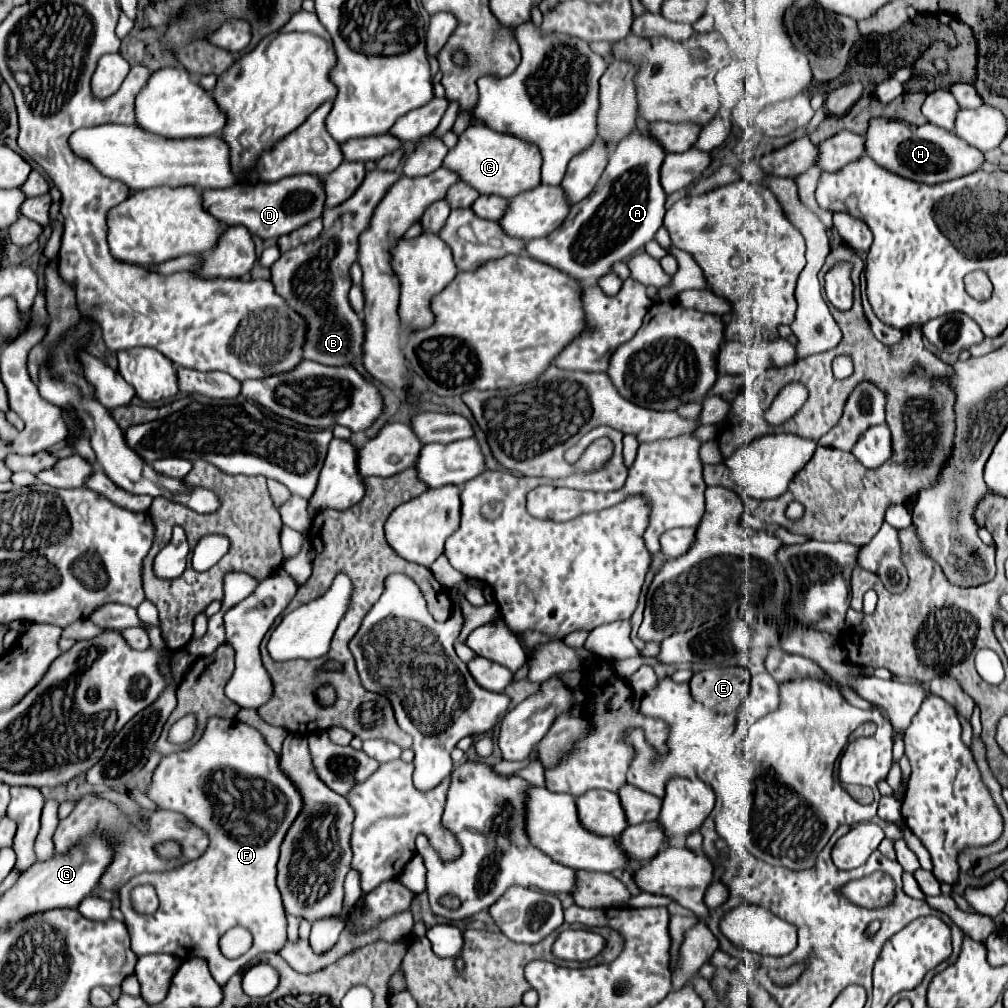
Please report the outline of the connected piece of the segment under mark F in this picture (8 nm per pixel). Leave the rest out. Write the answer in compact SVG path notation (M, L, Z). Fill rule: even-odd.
M210 718L206 722L204 734L196 744L186 750L164 756L158 768L154 770L146 794L160 808L180 812L196 826L204 828L210 836L210 846L196 860L184 862L182 866L166 872L134 876L134 880L126 882L120 888L120 910L124 914L124 924L132 938L132 950L140 956L164 952L178 956L180 960L182 956L200 956L208 962L214 980L223 986L230 976L250 964L260 952L278 952L286 942L286 916L280 892L276 888L276 862L280 856L280 844L290 824L296 820L298 812L302 812L302 796L298 788L294 788L294 782L290 782L288 776L282 772L276 754L264 742L262 734L252 726L230 718ZM138 884L152 884L158 892L160 906L150 916L134 912L130 904L130 890ZM232 926L244 926L254 936L254 946L236 960L228 960L218 948L220 936L226 932L226 928Z

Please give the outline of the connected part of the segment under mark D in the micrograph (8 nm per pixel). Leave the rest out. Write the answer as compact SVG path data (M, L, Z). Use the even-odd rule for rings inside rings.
M310 174L290 176L278 182L260 182L256 186L234 184L230 188L204 190L202 208L222 224L242 224L260 238L278 238L316 220L324 210L324 180Z

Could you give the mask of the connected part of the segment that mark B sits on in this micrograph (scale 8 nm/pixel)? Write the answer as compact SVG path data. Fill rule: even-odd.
M366 172L364 184L342 204L326 208L324 230L320 236L304 246L288 250L272 266L272 282L276 292L286 298L288 306L300 312L308 322L308 340L304 346L304 358L326 366L346 366L362 356L364 322L356 316L348 302L350 266L356 262L358 232L370 222L376 204L386 190L400 178L400 172Z

